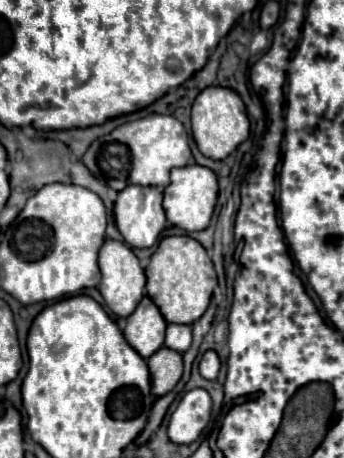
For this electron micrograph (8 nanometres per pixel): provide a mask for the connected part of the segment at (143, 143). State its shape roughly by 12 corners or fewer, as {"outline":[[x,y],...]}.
{"outline":[[172,115],[118,125],[95,141],[130,147],[136,185],[170,183],[192,161],[188,133]]}

